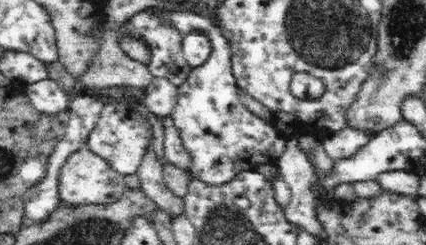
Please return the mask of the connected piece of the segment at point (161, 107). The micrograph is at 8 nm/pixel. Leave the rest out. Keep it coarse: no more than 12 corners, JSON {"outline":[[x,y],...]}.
{"outline":[[154,77],[144,90],[145,108],[159,119],[171,116],[178,86]]}

